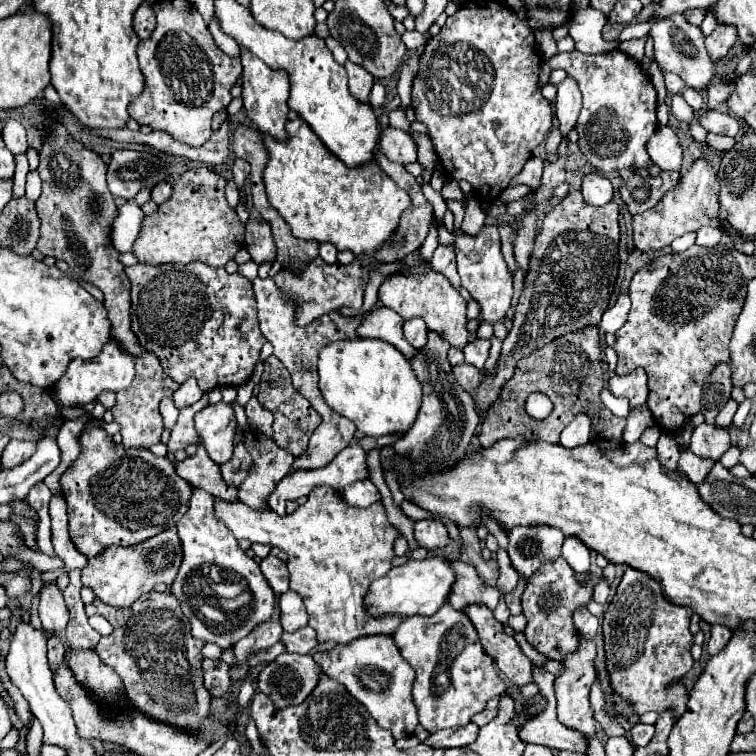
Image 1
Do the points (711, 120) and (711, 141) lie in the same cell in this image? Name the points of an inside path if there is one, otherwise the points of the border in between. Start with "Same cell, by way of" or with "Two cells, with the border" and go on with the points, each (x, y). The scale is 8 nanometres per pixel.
Two cells, with the border (708, 133), (714, 132), (715, 134), (724, 134), (725, 136), (735, 138)

